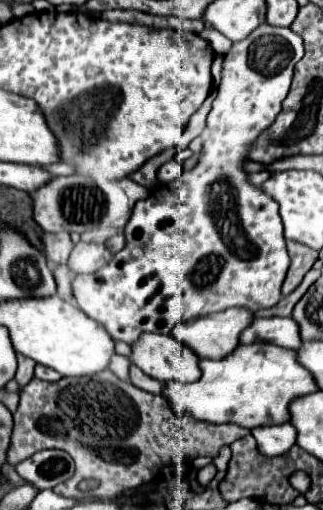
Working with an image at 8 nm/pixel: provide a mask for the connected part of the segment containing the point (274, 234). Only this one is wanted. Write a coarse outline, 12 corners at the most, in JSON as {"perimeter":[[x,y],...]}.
{"perimeter":[[302,39],[224,57],[192,169],[76,275],[116,341],[282,299],[278,203],[248,181]]}

